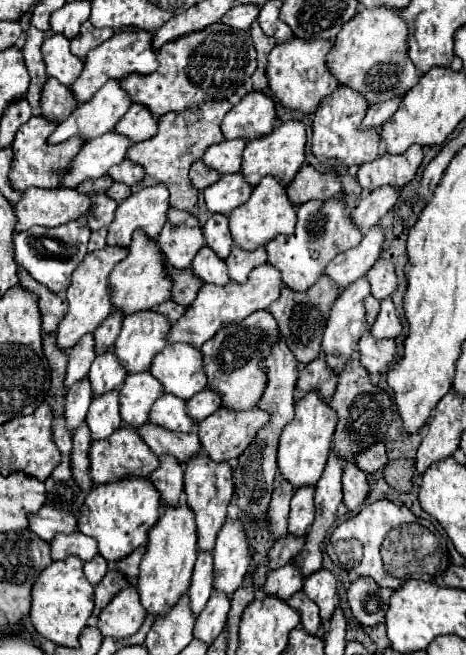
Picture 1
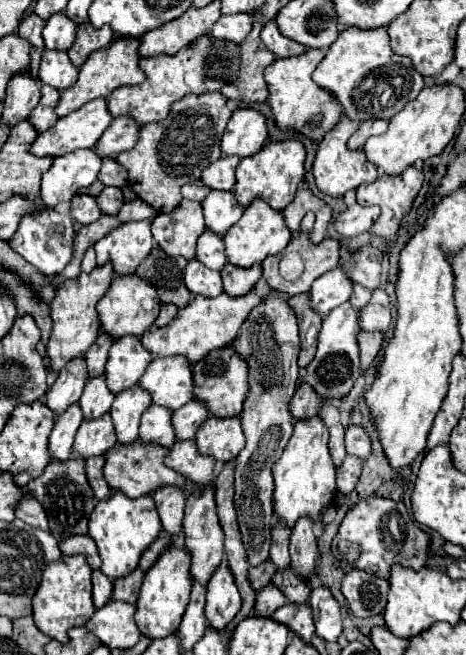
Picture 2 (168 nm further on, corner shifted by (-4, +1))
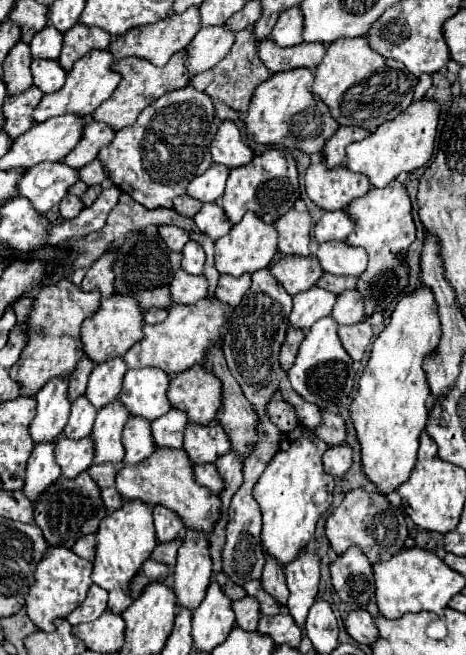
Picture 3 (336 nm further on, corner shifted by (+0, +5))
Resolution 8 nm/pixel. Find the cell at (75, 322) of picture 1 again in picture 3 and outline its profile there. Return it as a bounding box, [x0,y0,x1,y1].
[10,279,100,395]

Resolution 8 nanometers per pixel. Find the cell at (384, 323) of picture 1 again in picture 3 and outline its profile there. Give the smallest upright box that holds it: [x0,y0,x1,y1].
[332,289,366,325]

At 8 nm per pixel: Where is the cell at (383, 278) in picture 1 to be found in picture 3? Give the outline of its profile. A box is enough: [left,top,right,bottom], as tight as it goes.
[316,241,368,277]

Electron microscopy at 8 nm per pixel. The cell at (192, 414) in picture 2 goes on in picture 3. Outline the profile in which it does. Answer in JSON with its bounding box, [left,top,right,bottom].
[152,409,188,447]

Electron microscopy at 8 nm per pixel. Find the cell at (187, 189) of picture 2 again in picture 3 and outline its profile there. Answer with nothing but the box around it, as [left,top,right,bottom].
[174,195,202,217]

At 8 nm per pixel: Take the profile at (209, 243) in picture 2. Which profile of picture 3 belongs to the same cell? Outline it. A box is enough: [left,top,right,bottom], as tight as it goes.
[182,241,206,275]

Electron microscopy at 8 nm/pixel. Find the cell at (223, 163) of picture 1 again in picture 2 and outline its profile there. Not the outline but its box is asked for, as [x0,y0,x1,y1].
[202,157,240,191]

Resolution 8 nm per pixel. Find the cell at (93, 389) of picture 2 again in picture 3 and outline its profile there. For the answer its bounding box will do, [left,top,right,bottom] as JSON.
[64,395,98,439]

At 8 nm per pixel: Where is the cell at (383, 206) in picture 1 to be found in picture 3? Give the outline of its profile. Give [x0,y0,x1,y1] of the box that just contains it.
[314,211,354,241]

